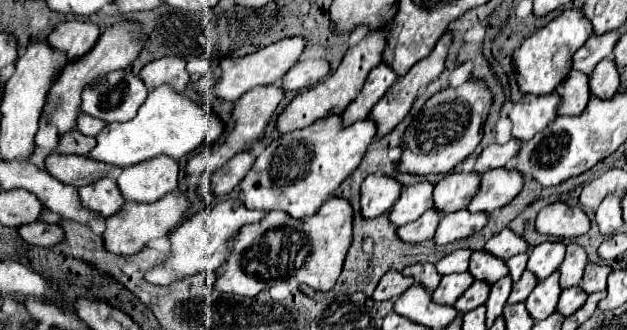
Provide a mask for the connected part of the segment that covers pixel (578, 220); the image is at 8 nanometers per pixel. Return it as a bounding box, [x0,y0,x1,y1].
[535,202,589,238]

